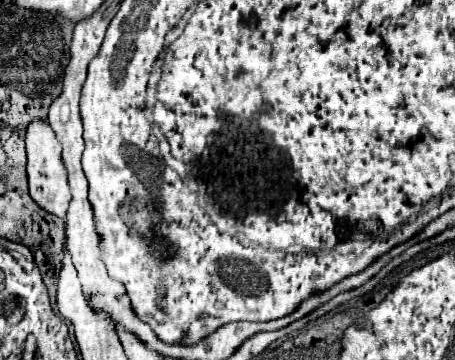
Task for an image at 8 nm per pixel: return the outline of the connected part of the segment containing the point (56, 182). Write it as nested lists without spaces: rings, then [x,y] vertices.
[[[34,120],[28,126],[26,150],[28,150],[28,194],[40,208],[44,208],[46,212],[56,214],[58,218],[64,220],[68,202],[70,202],[70,190],[68,190],[66,170],[64,170],[64,162],[62,162],[62,148],[48,122]]]

